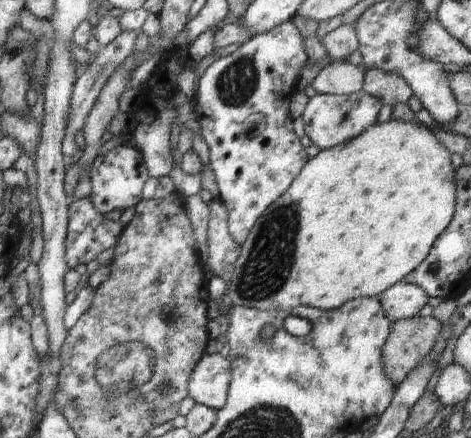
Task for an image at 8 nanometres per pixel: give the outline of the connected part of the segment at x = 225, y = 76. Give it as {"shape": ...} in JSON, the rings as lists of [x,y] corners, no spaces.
{"shape":[[[286,21],[272,30],[253,36],[236,52],[213,62],[198,80],[193,111],[210,149],[218,198],[226,206],[227,226],[236,244],[246,242],[258,218],[290,188],[309,162],[307,150],[293,130],[289,105],[298,88],[298,72],[308,60],[306,44],[294,22]]]}

